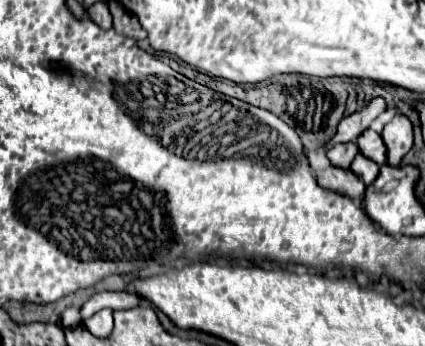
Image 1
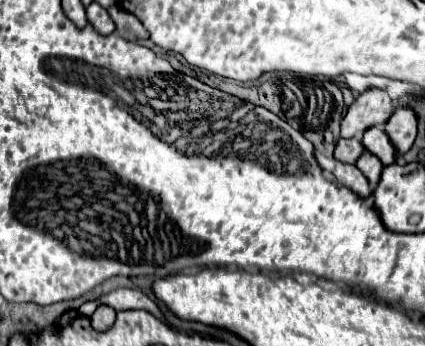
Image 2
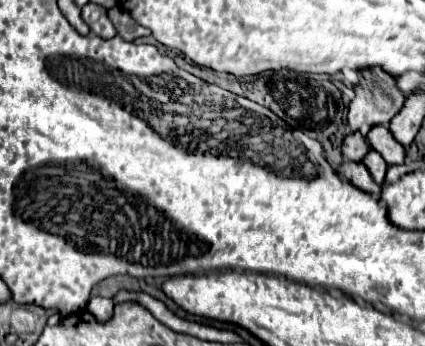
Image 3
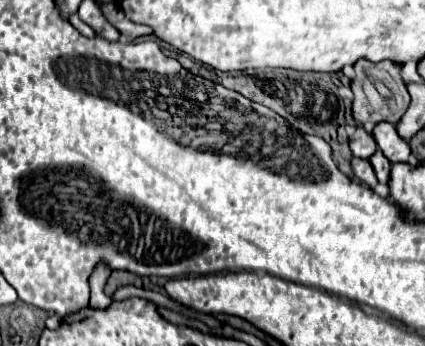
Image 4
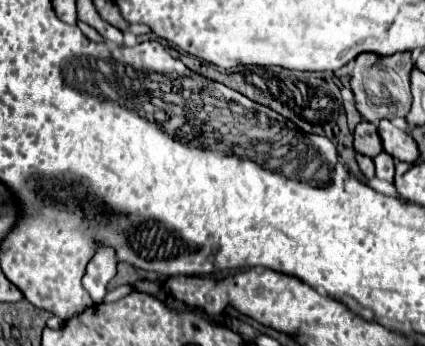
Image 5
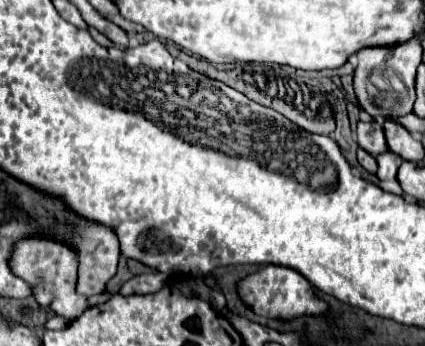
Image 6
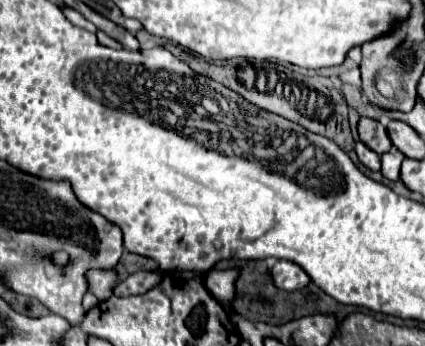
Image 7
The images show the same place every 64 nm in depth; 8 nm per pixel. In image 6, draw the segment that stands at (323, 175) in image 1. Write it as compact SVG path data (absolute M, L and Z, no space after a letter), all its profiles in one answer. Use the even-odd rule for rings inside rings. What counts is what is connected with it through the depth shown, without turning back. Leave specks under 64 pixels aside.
M358 150L358 162L360 162L360 166L366 170L366 172L370 172L370 174L374 174L376 172L376 158L374 156L368 156L368 152L364 152L364 150Z

